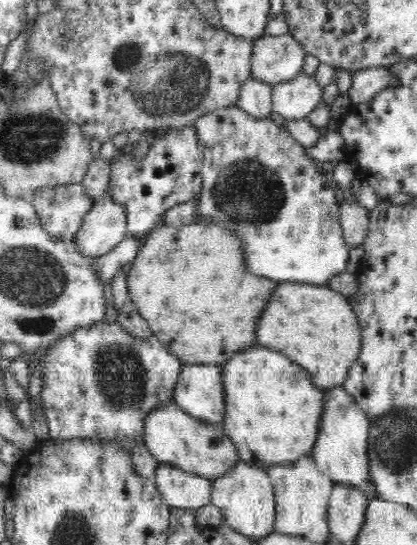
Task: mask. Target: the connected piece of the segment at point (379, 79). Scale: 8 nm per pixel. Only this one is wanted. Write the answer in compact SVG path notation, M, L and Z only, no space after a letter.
M369 67L352 72L352 84L348 90L352 104L369 102L382 88L396 87L398 80L388 67Z

